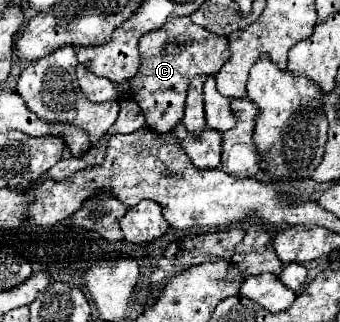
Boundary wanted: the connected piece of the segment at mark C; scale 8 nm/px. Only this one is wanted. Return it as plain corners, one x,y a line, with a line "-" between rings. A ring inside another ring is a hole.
189,18
169,20
163,28
147,32
139,40
141,68
131,82
133,98
143,110
147,126
155,132
169,132
181,122
185,110
185,94
193,76
217,74
229,58
229,42
225,36
215,36
205,28
195,26

